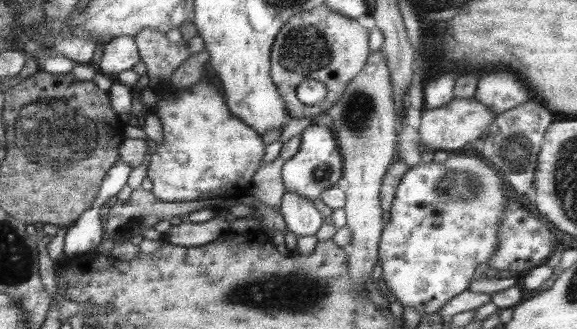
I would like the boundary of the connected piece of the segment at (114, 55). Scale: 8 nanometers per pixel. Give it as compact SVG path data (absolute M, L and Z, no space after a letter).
M121 35L106 43L97 71L106 75L116 75L122 71L134 70L141 60L135 37Z

